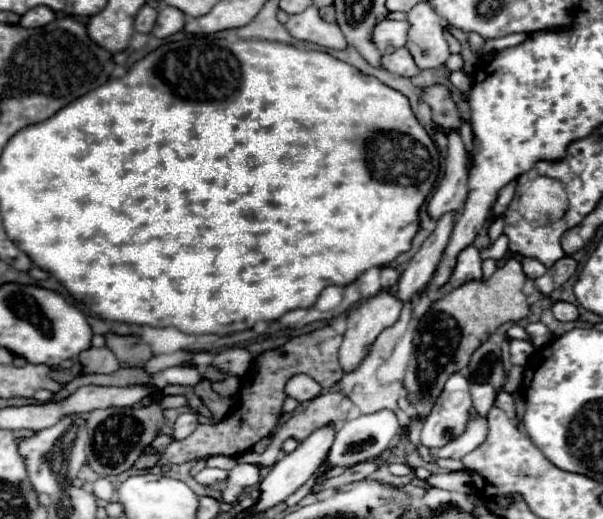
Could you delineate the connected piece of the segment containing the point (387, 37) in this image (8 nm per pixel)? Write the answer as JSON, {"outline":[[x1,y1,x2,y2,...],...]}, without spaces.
{"outline":[[384,19,374,27,372,41,374,45,378,45,380,51,386,51,386,47,404,47,406,31,408,31,406,21,386,21]]}

